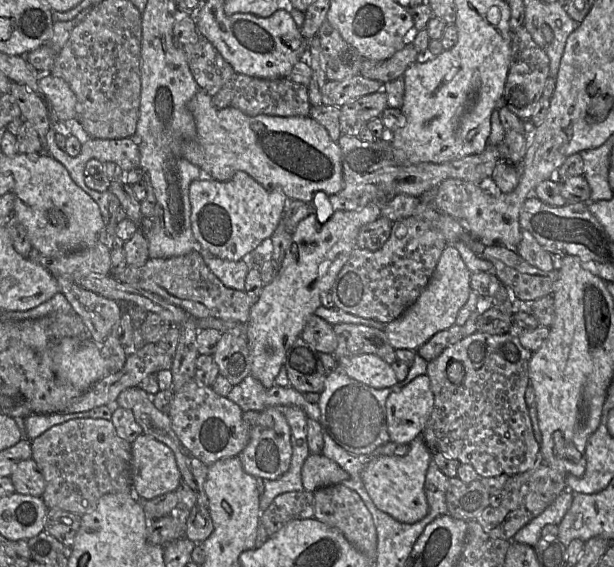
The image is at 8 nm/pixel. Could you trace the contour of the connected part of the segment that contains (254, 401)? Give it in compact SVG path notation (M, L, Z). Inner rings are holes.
M251 375L234 385L227 398L237 404L243 412L263 411L269 407L297 406L306 412L308 418L315 421L319 421L320 418L318 403L308 402L304 393L291 386L283 387L276 384L265 388Z

